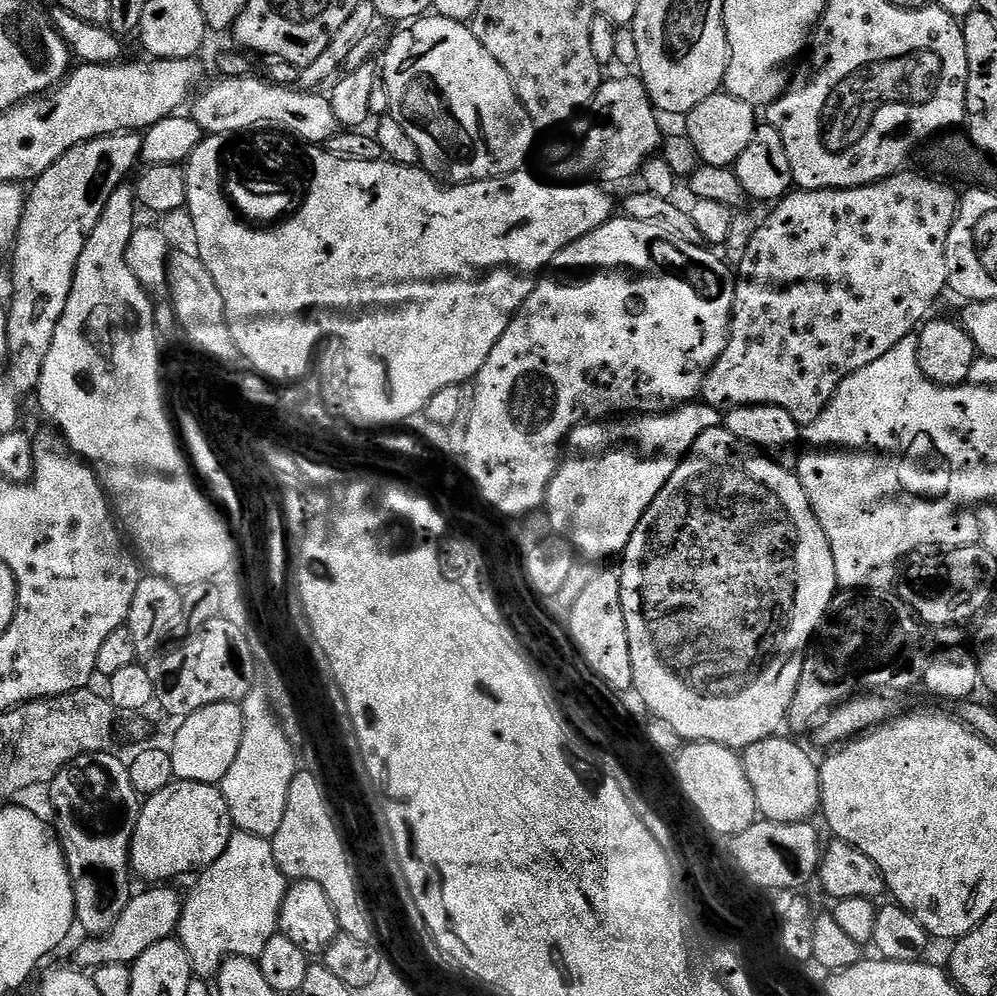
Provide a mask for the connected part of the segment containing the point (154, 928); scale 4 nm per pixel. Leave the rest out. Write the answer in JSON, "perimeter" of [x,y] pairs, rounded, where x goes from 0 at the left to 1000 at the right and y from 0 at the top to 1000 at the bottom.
{"perimeter":[[[148,890],[145,896],[137,895],[132,901],[132,905],[122,914],[122,922],[114,928],[111,936],[106,940],[85,943],[84,949],[76,956],[75,967],[84,974],[95,974],[104,972],[108,968],[131,969],[154,946],[176,941],[178,939],[183,914],[185,913],[185,900],[177,897],[173,890]]]}

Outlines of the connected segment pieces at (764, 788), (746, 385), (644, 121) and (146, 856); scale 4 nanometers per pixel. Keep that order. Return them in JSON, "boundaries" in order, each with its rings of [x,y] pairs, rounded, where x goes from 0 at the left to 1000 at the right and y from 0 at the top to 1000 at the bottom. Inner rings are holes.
{"boundaries":[[[[779,737],[745,752],[744,762],[756,793],[758,814],[765,822],[804,827],[822,815],[822,772],[804,748]]],[[[904,171],[888,181],[882,181],[860,189],[829,189],[828,191],[791,192],[785,201],[767,221],[758,226],[756,240],[748,251],[748,259],[740,267],[737,278],[738,290],[734,304],[734,328],[730,334],[730,342],[716,367],[708,376],[706,386],[702,389],[705,405],[714,410],[729,412],[740,408],[767,406],[780,408],[796,420],[796,424],[808,428],[828,412],[830,405],[837,400],[841,388],[853,376],[865,371],[865,367],[873,367],[873,363],[881,363],[889,351],[897,351],[905,339],[916,336],[932,320],[935,308],[943,296],[948,296],[951,287],[949,275],[949,243],[953,239],[953,231],[959,222],[961,212],[961,193],[954,184],[934,176],[922,177],[919,173]]],[[[626,76],[623,80],[607,79],[588,114],[577,117],[551,136],[554,138],[547,143],[546,150],[545,145],[541,150],[541,172],[547,178],[558,183],[586,183],[591,179],[602,183],[630,181],[663,152],[663,117],[654,107],[646,81],[634,76]]],[[[183,783],[143,804],[132,842],[132,873],[144,886],[173,886],[176,880],[209,871],[225,856],[235,828],[225,799],[215,787]]]]}

